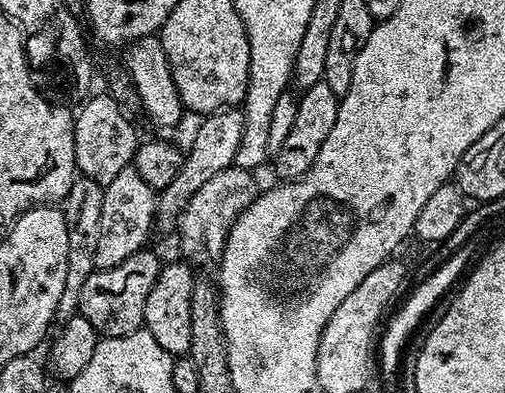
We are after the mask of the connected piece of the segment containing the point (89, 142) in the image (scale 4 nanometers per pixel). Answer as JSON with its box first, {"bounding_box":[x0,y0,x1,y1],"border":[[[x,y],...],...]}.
{"bounding_box":[72,93,138,185],"border":[[[92,93],[83,100],[84,103],[74,115],[72,125],[72,158],[77,172],[85,179],[93,179],[101,185],[114,181],[122,169],[132,166],[136,155],[138,138],[136,127],[127,119],[125,108],[117,99],[107,93]]]}

